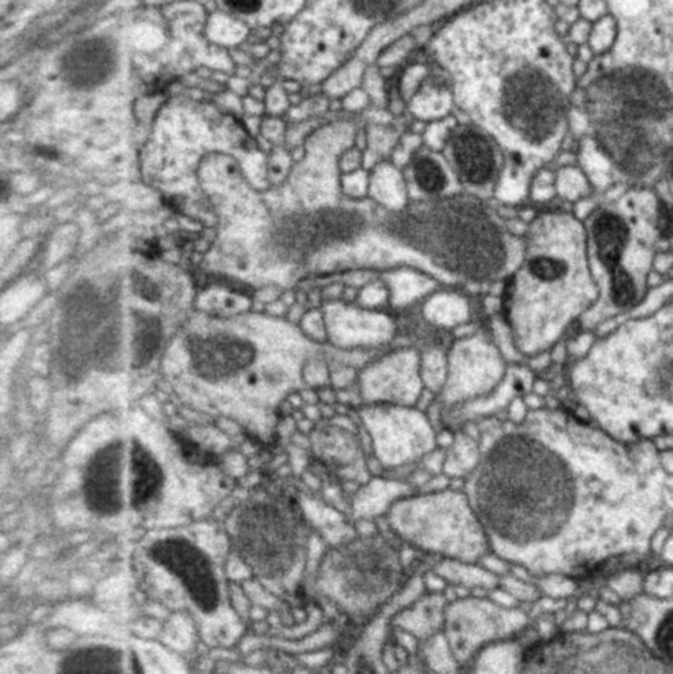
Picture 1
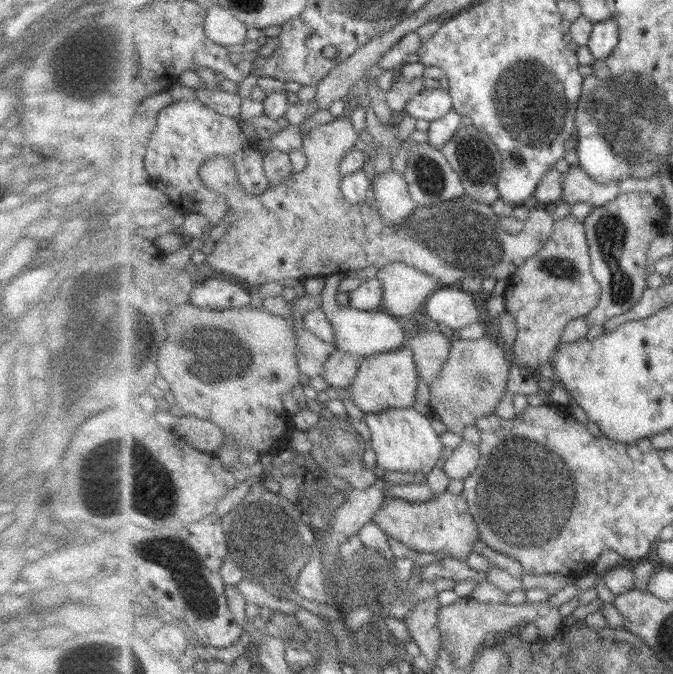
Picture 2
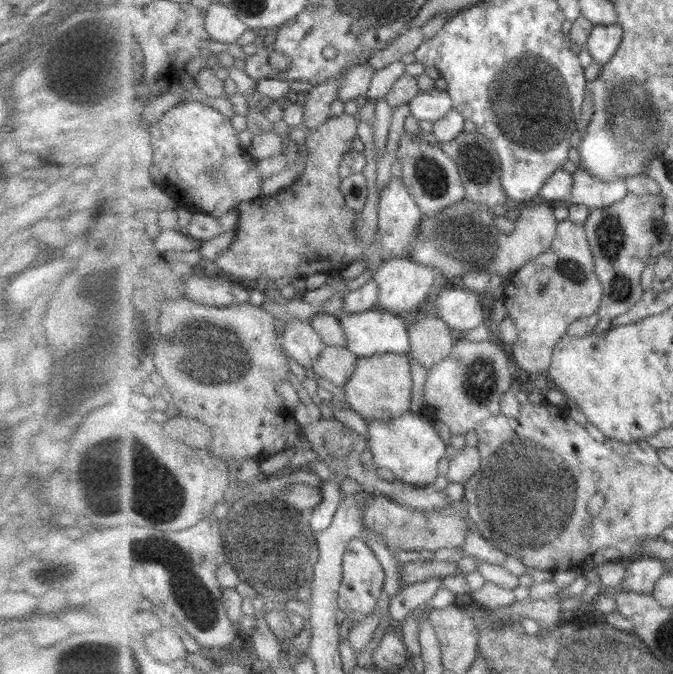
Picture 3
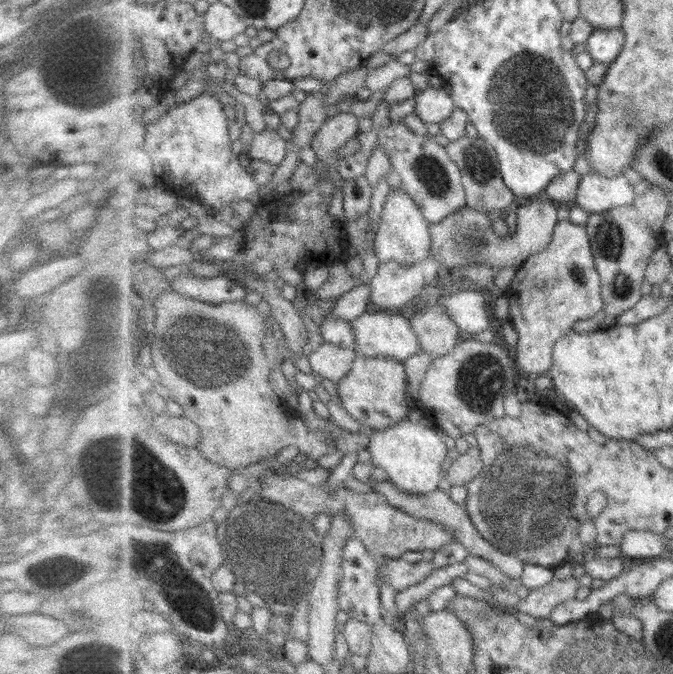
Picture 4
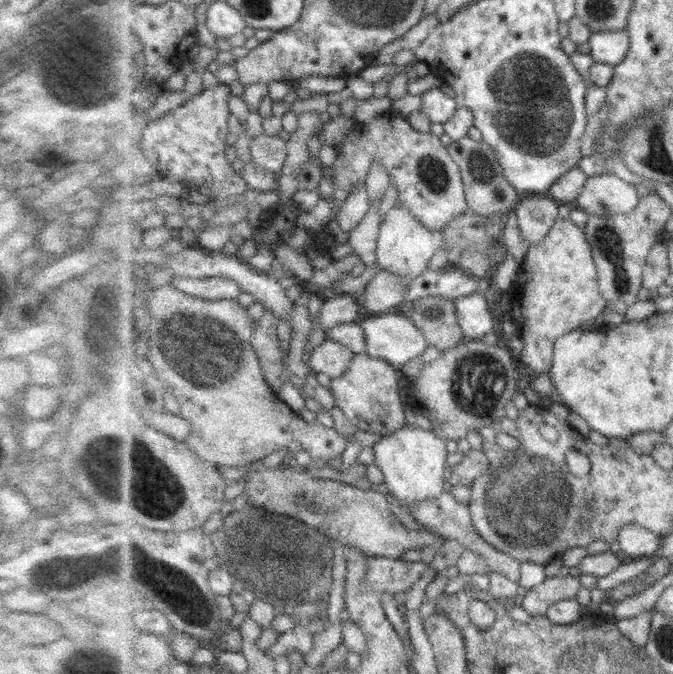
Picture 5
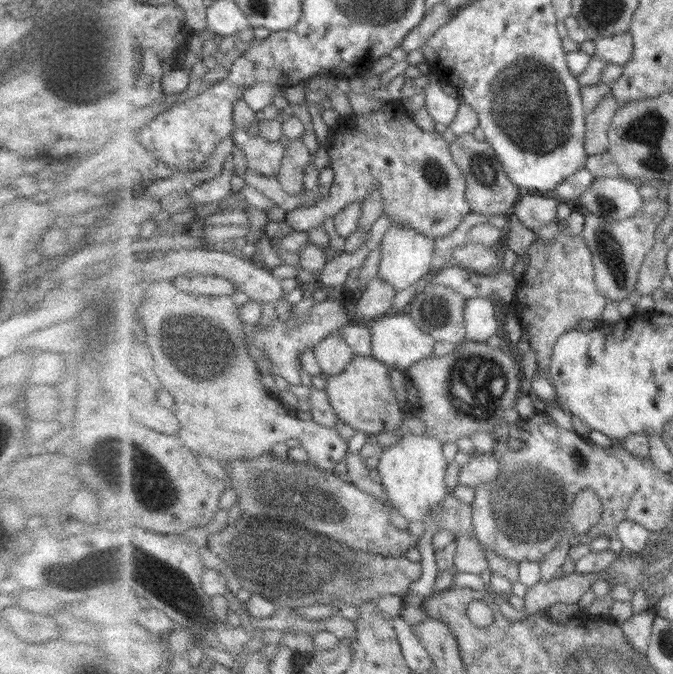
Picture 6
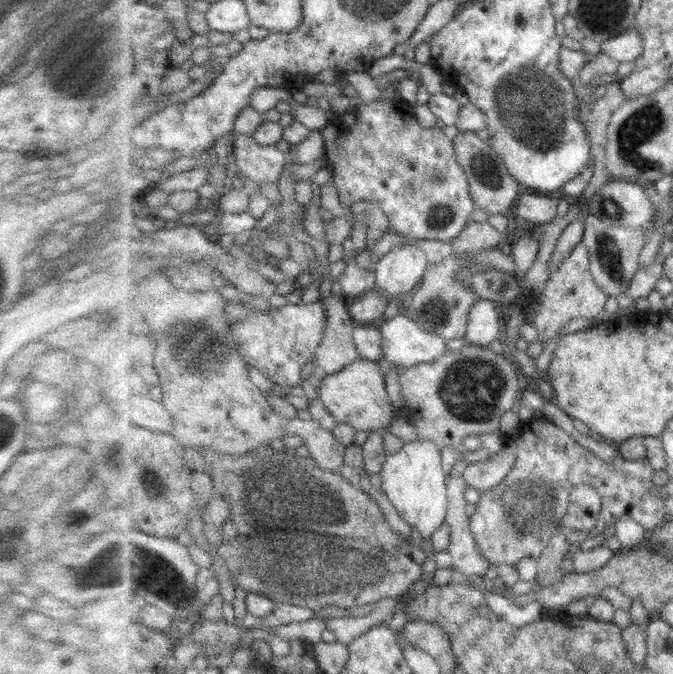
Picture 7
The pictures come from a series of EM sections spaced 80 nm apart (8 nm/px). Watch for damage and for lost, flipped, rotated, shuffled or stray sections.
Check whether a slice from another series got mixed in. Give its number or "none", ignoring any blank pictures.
none

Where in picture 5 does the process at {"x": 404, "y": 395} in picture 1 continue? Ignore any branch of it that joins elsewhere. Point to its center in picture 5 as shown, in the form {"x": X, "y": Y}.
{"x": 369, "y": 394}

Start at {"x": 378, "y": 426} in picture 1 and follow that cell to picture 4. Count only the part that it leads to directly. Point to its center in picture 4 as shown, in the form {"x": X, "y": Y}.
{"x": 415, "y": 459}

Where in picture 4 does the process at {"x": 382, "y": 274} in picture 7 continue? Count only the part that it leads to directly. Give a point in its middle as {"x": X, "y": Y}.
{"x": 404, "y": 236}

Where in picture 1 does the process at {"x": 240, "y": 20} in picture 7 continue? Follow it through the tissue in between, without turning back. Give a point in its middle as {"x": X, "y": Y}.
{"x": 223, "y": 29}

